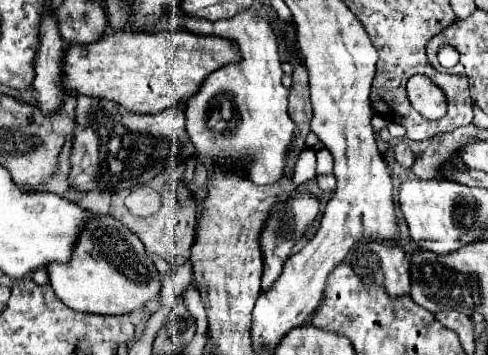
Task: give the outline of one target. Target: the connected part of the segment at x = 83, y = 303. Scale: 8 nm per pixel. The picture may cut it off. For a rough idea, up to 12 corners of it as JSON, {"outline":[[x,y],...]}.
{"outline":[[110,214],[48,266],[68,308],[142,310],[162,290],[144,244]]}

